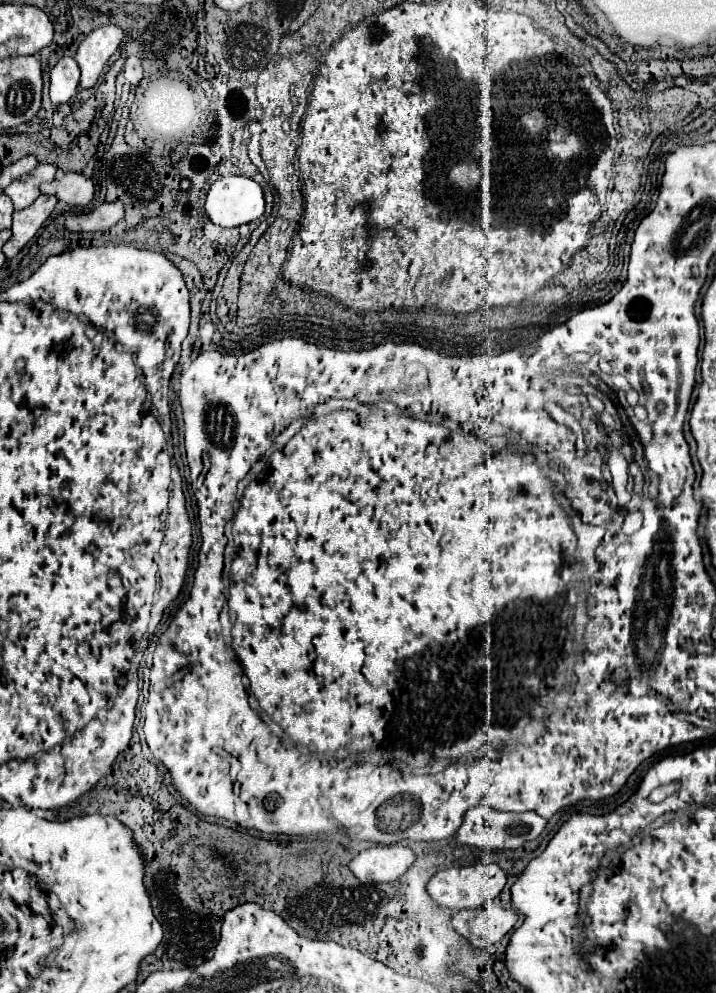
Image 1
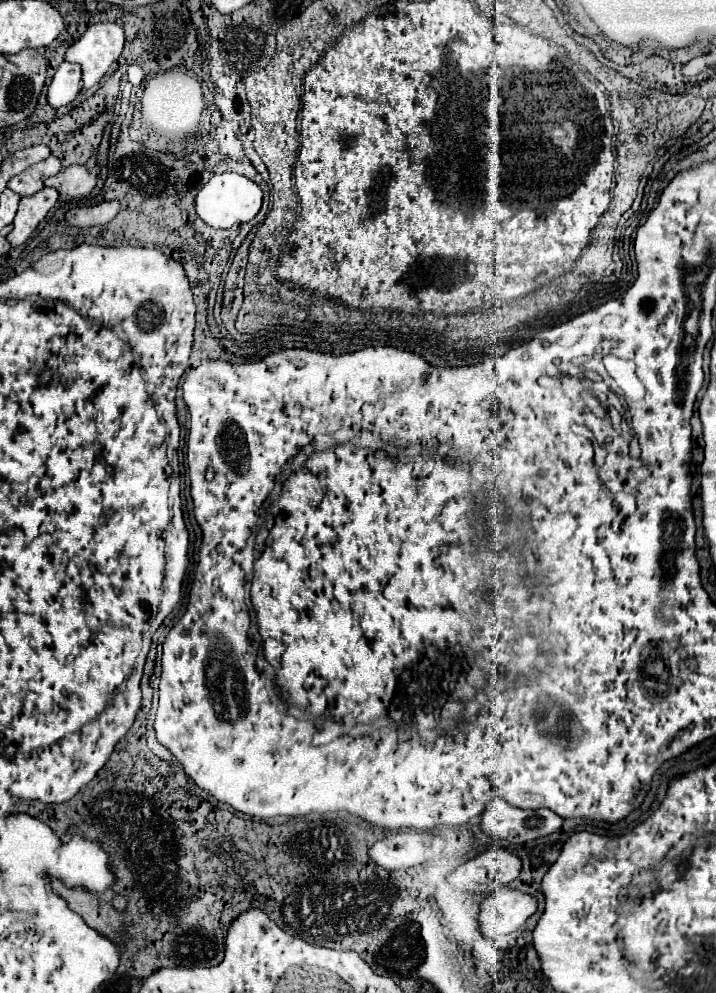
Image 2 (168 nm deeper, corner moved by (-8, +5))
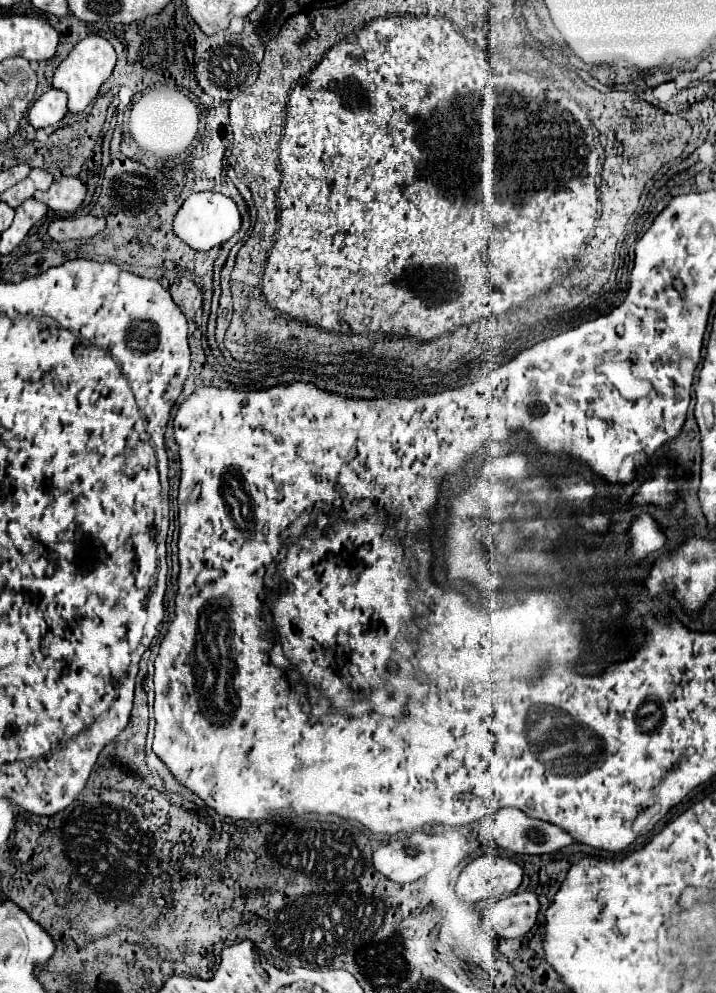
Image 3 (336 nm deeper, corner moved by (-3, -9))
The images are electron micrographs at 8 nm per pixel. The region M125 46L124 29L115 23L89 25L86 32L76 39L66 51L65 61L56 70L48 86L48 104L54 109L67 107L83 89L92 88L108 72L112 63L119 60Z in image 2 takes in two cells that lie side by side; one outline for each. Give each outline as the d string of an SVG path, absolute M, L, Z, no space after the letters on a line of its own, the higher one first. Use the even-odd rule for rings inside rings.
M115 23L89 25L86 32L76 39L66 51L65 61L79 64L82 71L81 87L92 88L108 72L112 63L119 60L125 46L124 29Z
M64 61L59 67L51 80L52 83L48 86L47 94L48 104L56 110L74 102L83 90L82 71L79 64Z

